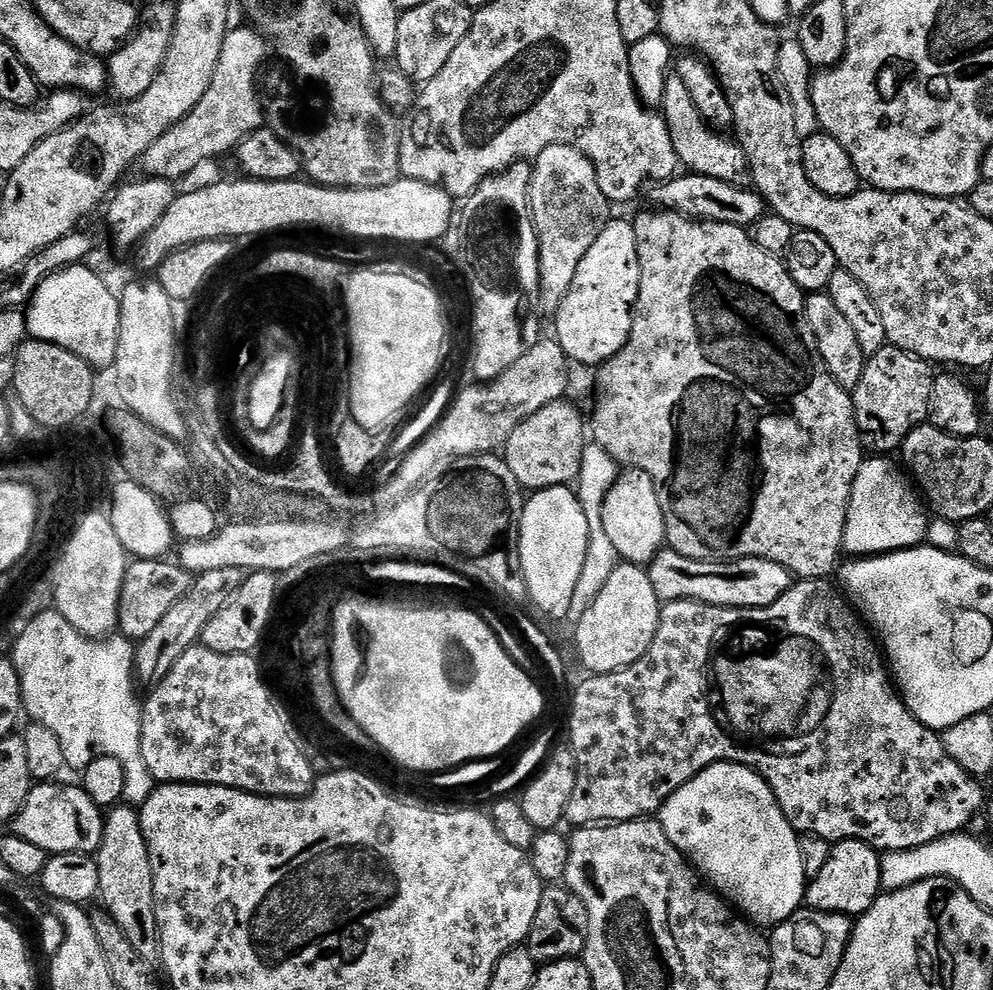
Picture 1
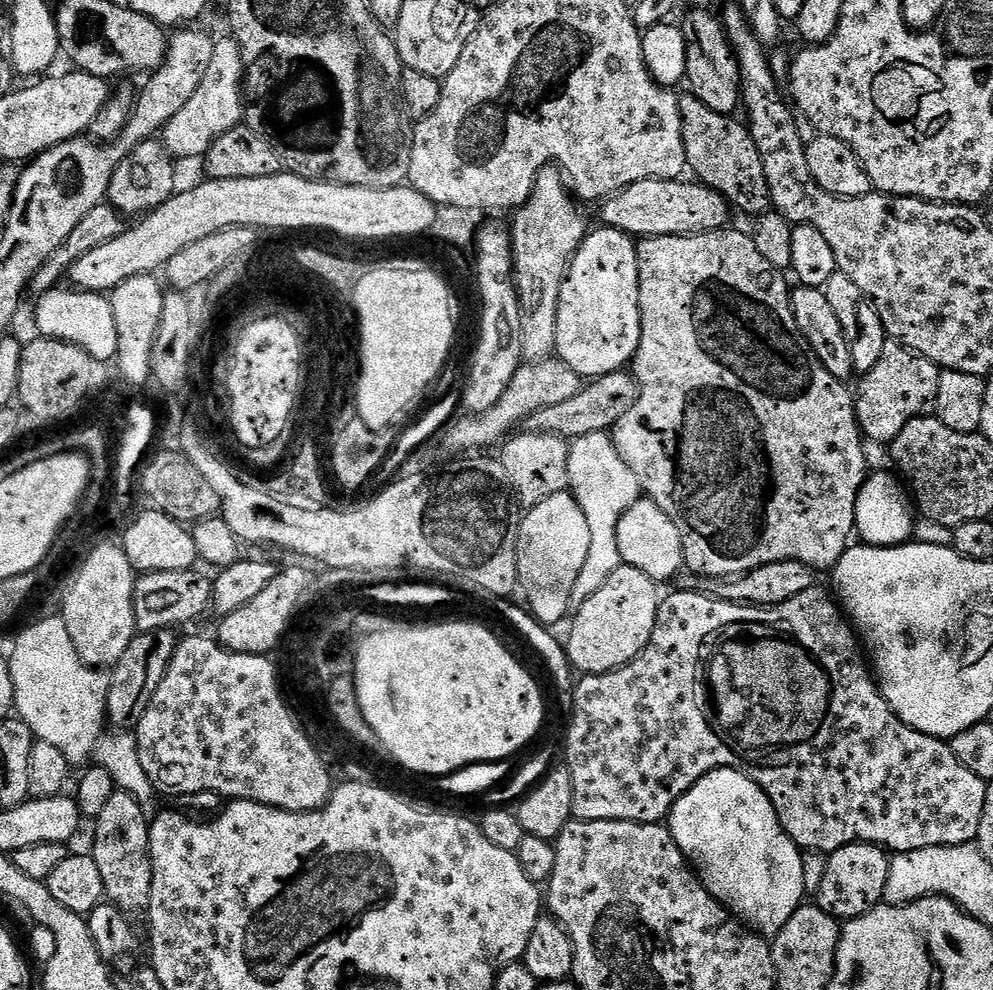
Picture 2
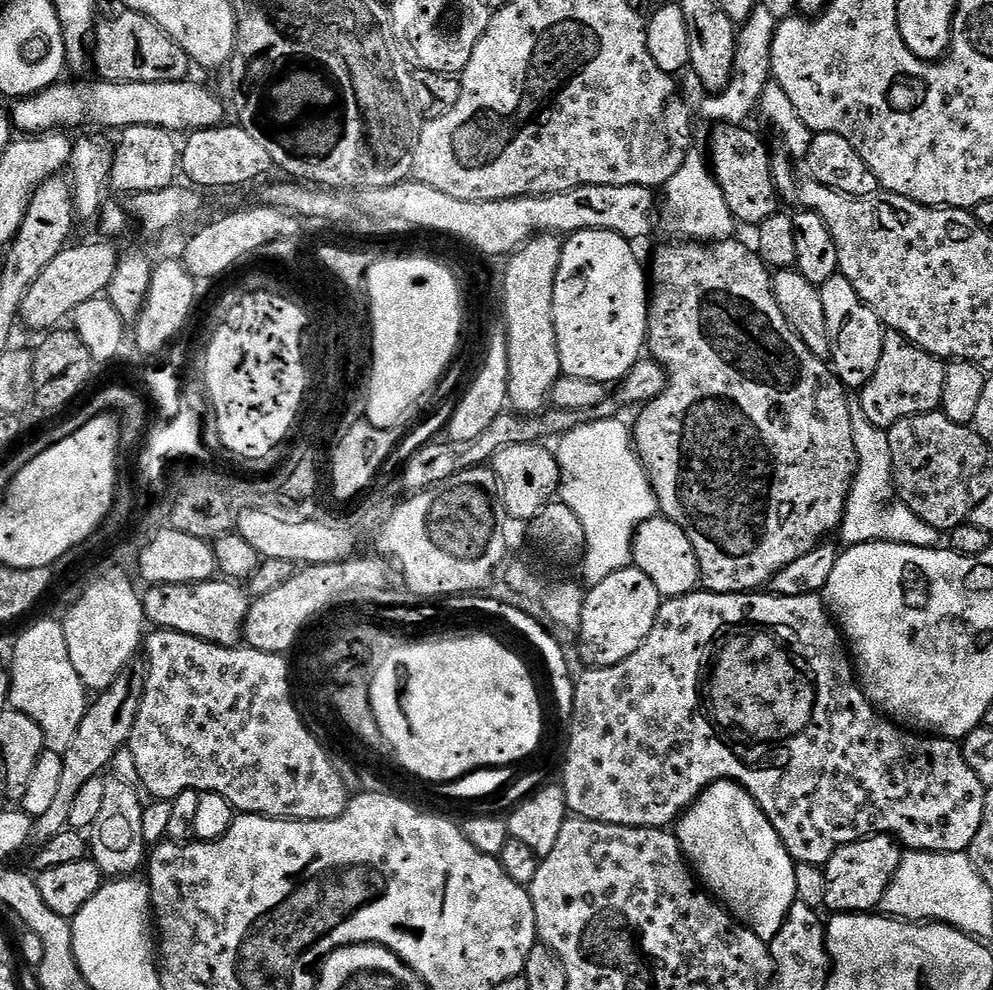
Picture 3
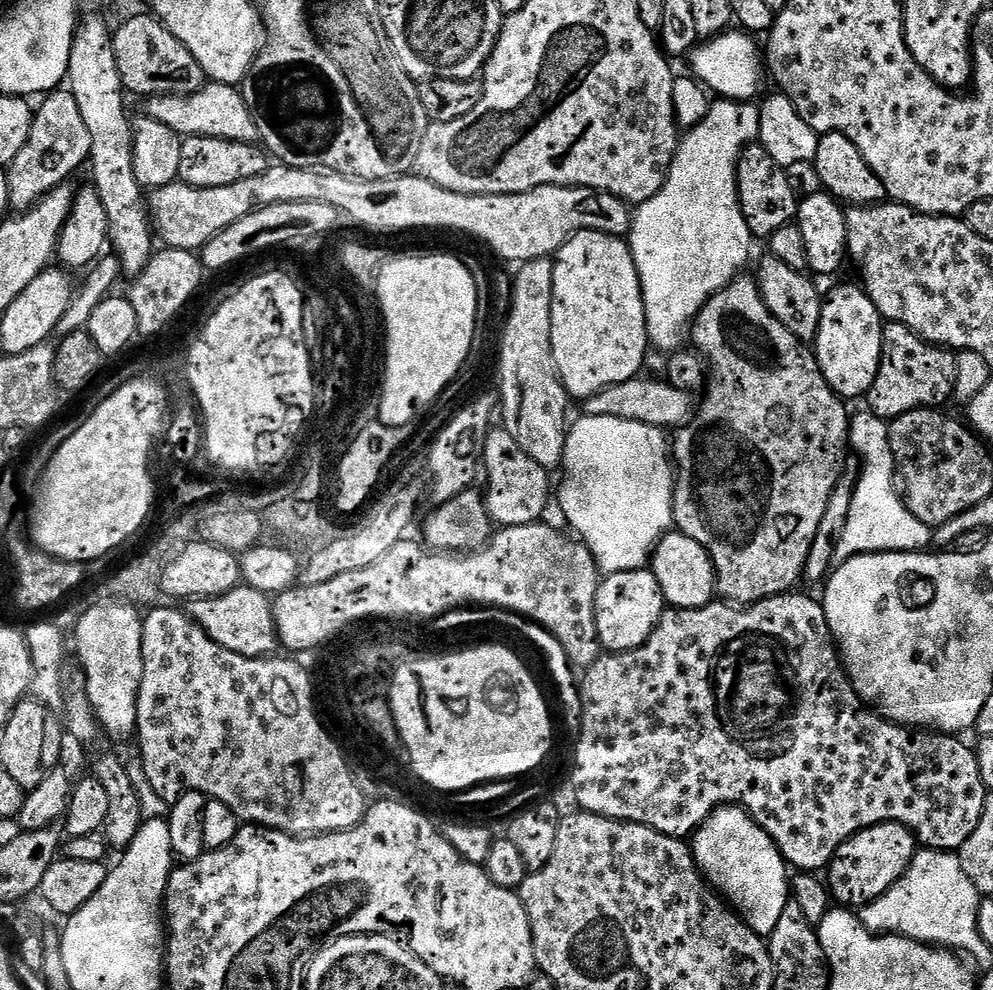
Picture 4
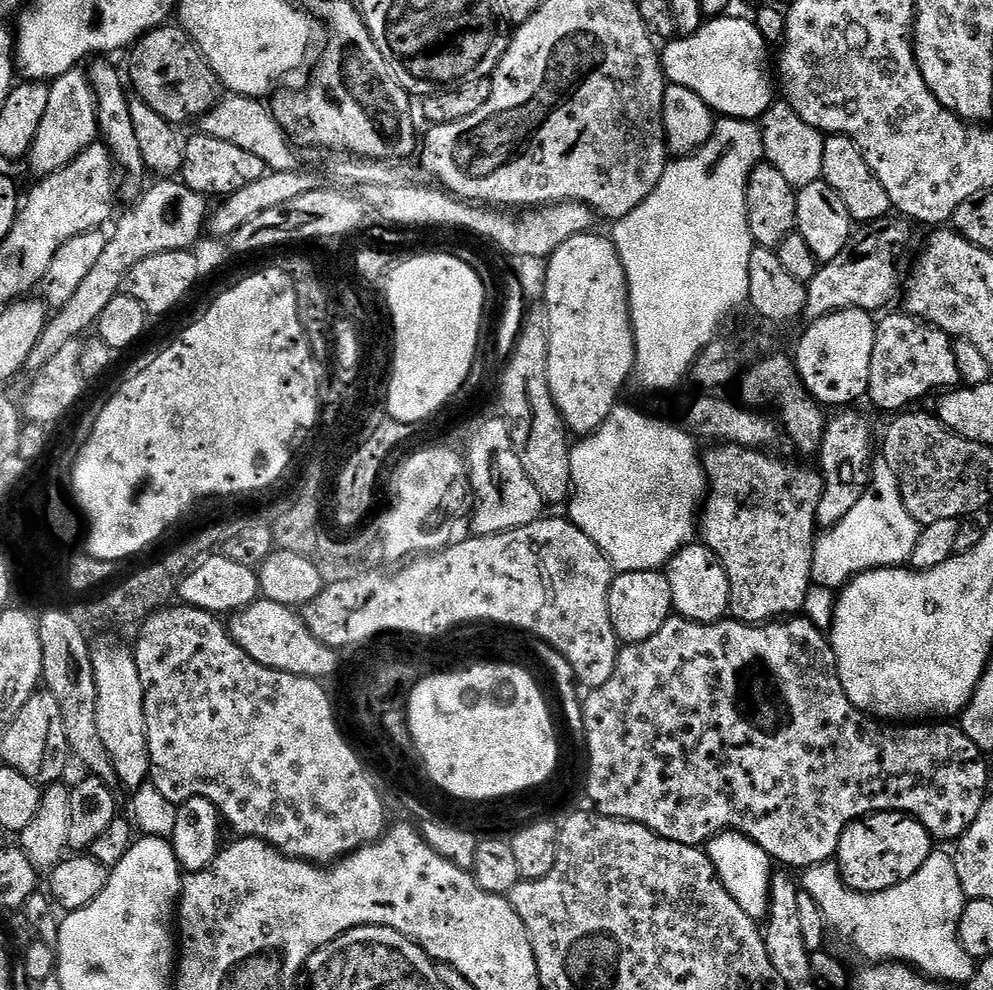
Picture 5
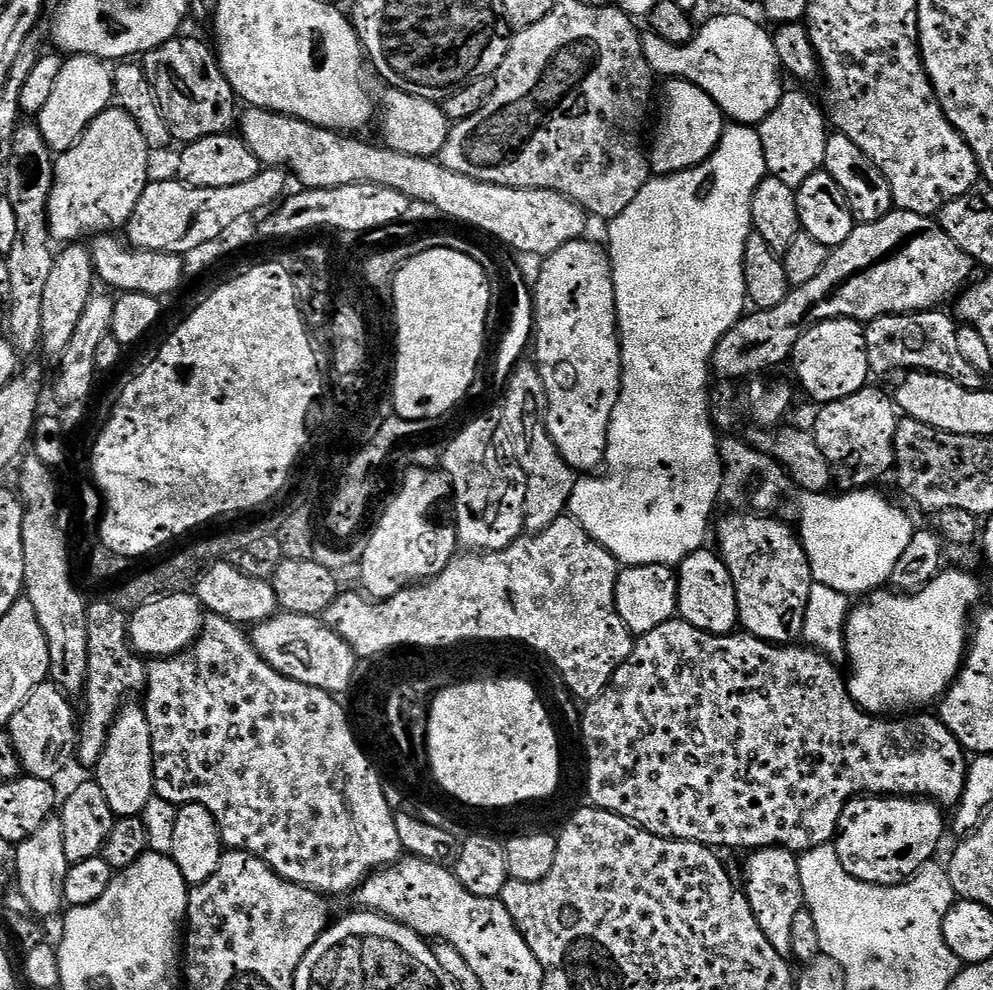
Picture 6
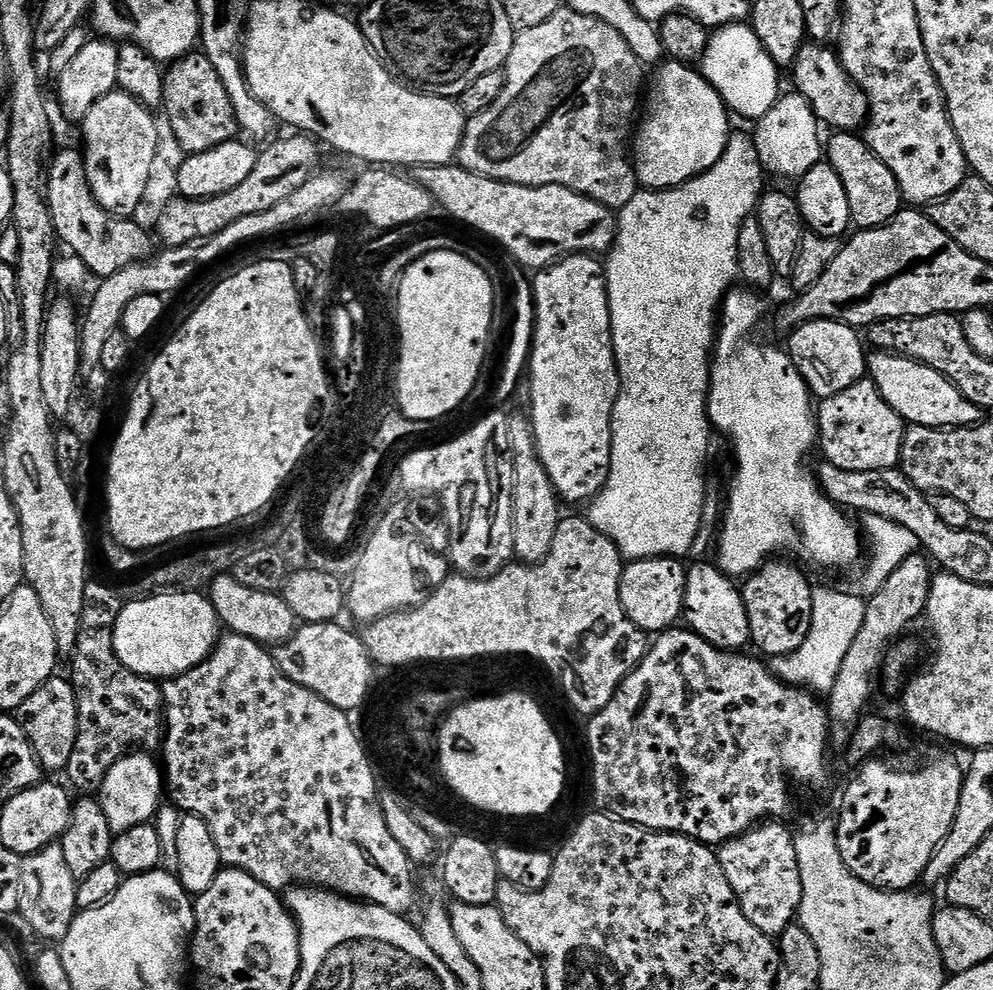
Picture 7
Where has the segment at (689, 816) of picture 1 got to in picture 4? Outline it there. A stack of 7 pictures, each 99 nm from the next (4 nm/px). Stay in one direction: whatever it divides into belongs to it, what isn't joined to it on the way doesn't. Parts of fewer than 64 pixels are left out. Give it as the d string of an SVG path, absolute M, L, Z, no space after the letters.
M739 806L715 808L690 840L692 856L709 885L748 923L750 930L771 938L790 899L790 868L778 846Z

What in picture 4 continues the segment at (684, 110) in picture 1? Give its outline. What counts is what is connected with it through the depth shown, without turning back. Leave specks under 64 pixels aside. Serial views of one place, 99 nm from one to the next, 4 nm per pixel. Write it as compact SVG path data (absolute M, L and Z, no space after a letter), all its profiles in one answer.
M760 143L749 144L745 148L736 167L736 189L740 195L740 209L746 217L746 226L750 226L753 237L767 238L774 234L774 230L782 230L782 226L793 223L796 219L798 195L788 181L789 173Z

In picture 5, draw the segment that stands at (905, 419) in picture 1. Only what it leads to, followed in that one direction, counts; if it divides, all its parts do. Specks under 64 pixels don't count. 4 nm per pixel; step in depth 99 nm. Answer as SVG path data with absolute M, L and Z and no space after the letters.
M897 310L893 316L879 317L874 334L874 355L870 357L867 399L880 412L899 414L911 409L931 392L943 393L961 383L954 358L954 340L940 328Z

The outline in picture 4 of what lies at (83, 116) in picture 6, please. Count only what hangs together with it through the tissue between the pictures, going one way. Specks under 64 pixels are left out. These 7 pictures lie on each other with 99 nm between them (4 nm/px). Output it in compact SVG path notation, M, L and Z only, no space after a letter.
M57 90L49 92L35 109L32 118L30 138L26 138L26 146L18 153L18 158L8 165L9 205L17 213L28 211L39 200L48 195L52 189L65 183L71 172L87 165L90 160L90 130L86 130L86 121L78 111L78 102L74 102L71 92Z

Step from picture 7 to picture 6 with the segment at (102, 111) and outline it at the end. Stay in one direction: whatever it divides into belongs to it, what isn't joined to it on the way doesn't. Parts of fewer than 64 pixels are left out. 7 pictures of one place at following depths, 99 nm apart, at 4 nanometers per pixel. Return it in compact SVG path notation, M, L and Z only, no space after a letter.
M109 106L105 112L98 114L98 118L88 124L75 146L55 157L56 183L48 199L48 227L52 230L53 241L76 242L81 239L80 235L91 237L93 234L108 234L116 230L112 228L123 229L138 206L142 190L146 190L150 182L148 155L150 149L146 138L142 138L142 130L138 130L138 122L134 122L130 114L115 106Z

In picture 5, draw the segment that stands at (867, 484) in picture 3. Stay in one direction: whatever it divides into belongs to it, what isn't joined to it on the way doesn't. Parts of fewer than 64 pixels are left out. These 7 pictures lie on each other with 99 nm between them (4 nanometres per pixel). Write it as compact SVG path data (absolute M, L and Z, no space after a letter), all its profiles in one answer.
M883 458L877 459L872 466L868 489L858 498L858 506L854 506L842 522L817 535L816 551L812 554L812 583L839 590L859 572L907 565L920 530L921 525L910 518L906 510L894 470L890 470Z

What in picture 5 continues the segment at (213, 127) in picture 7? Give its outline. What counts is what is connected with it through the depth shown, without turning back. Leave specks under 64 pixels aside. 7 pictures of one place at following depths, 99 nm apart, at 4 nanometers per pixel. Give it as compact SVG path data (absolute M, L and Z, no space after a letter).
M179 26L152 28L132 45L127 56L126 76L131 91L144 100L150 110L162 114L162 118L166 118L171 124L183 126L187 120L199 121L221 99L220 79L214 74L198 46Z

